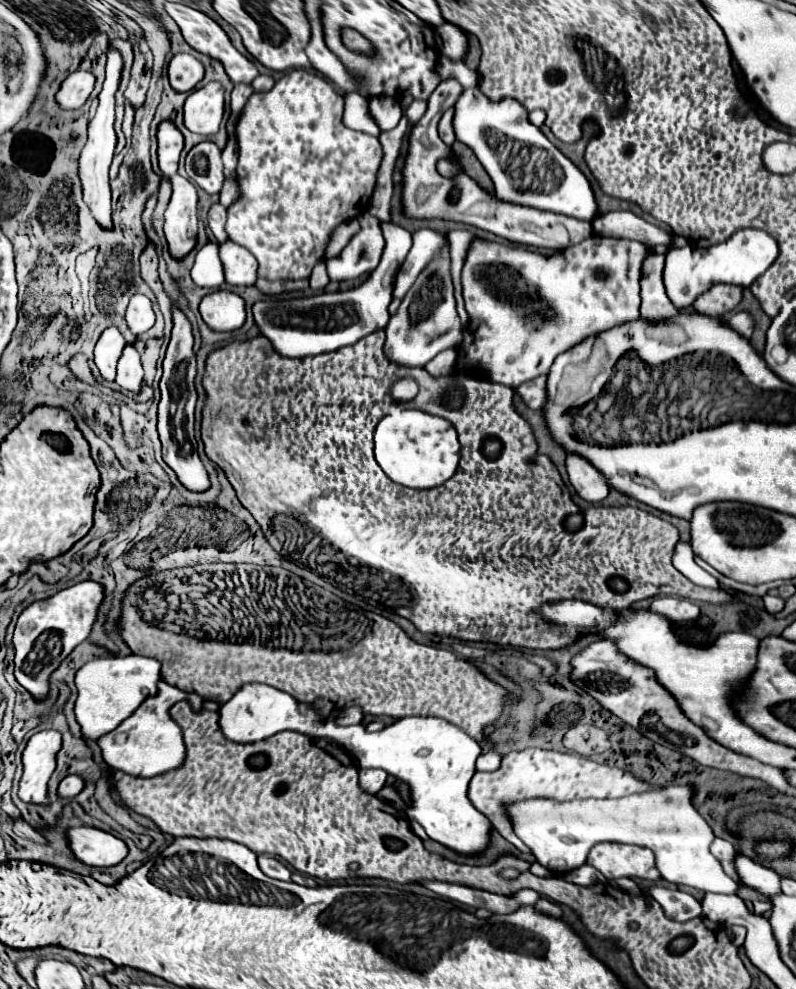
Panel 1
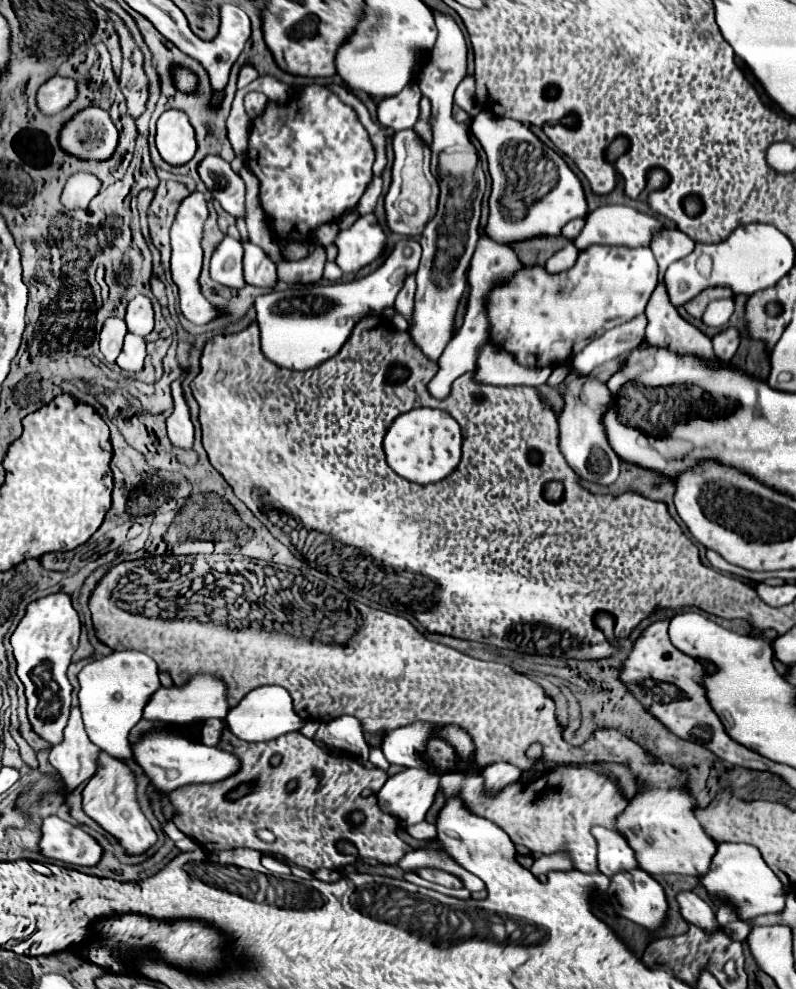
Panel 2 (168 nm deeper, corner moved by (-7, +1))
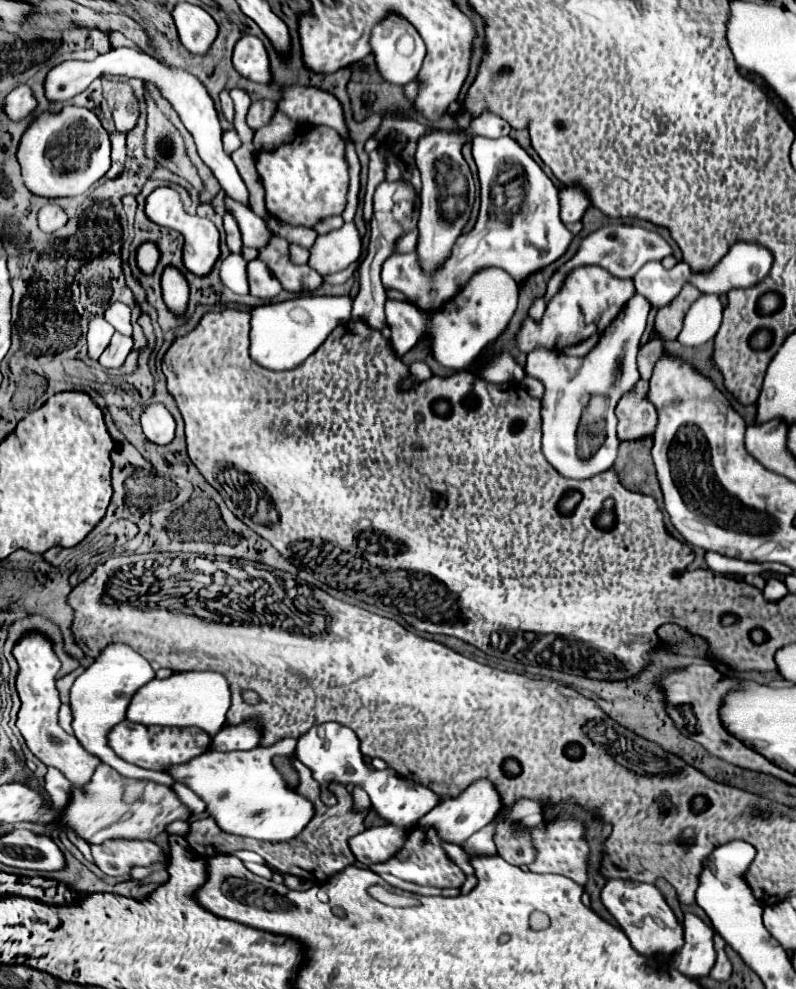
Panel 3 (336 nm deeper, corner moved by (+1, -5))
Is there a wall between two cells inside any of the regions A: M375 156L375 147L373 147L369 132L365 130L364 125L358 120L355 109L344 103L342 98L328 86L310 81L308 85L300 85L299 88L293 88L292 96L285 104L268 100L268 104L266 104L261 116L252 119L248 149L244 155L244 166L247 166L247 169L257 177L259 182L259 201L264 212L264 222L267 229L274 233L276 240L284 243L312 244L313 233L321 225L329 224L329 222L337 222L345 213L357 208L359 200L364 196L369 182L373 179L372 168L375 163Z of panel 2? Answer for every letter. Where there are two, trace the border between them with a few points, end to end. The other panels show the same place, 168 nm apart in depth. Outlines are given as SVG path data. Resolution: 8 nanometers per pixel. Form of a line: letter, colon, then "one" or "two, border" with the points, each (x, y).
A: one

